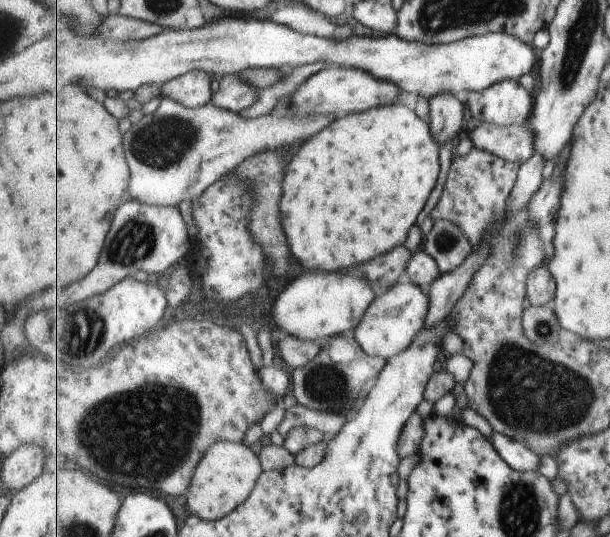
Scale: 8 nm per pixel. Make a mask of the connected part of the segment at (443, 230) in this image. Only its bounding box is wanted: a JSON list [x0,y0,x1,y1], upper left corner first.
[423,219,474,275]

